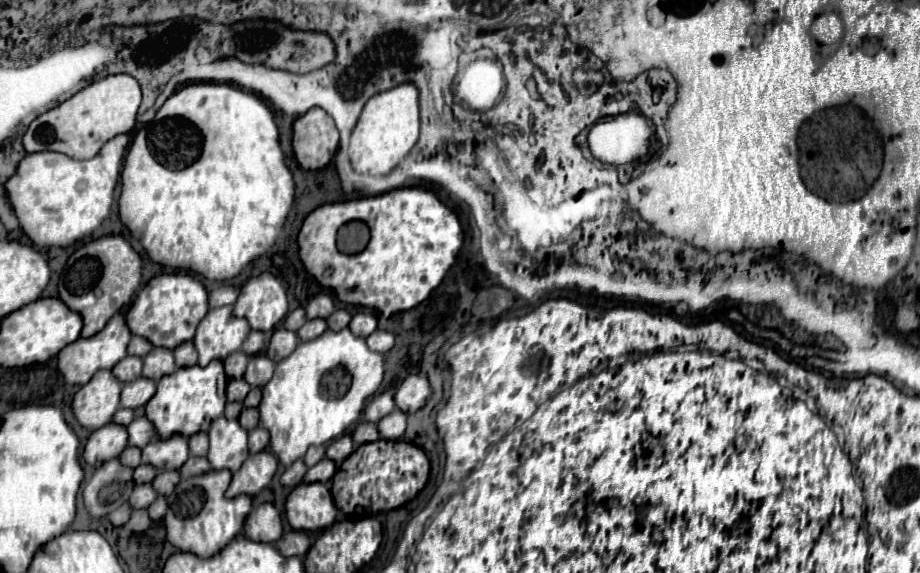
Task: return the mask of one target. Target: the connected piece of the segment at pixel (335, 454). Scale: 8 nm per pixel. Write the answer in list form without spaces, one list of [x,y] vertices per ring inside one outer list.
[[[342,435],[342,437],[338,437],[336,441],[332,441],[332,443],[328,445],[326,457],[332,459],[332,461],[336,461],[336,463],[340,463],[340,461],[344,461],[352,451],[354,451],[354,441],[352,441],[352,437],[350,437],[350,435]]]

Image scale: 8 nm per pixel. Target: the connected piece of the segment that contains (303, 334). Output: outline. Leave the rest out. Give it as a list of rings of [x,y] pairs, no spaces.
[[[310,319],[296,333],[298,333],[300,341],[310,341],[310,339],[320,337],[324,331],[326,331],[326,321],[324,319]]]

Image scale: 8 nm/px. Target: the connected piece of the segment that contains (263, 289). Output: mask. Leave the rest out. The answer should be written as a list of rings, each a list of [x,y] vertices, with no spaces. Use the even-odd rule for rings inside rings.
[[[264,272],[250,279],[242,293],[248,295],[246,319],[252,329],[272,331],[288,313],[288,299],[279,277]]]

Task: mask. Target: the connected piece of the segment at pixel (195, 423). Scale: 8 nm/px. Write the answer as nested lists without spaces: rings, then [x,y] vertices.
[[[210,361],[206,367],[194,365],[174,371],[168,377],[162,377],[158,381],[158,389],[154,397],[146,403],[146,417],[154,423],[158,435],[162,439],[172,437],[174,433],[180,433],[184,437],[190,437],[198,431],[208,431],[210,423],[222,415],[226,399],[216,393],[216,379],[222,373],[222,361]]]

